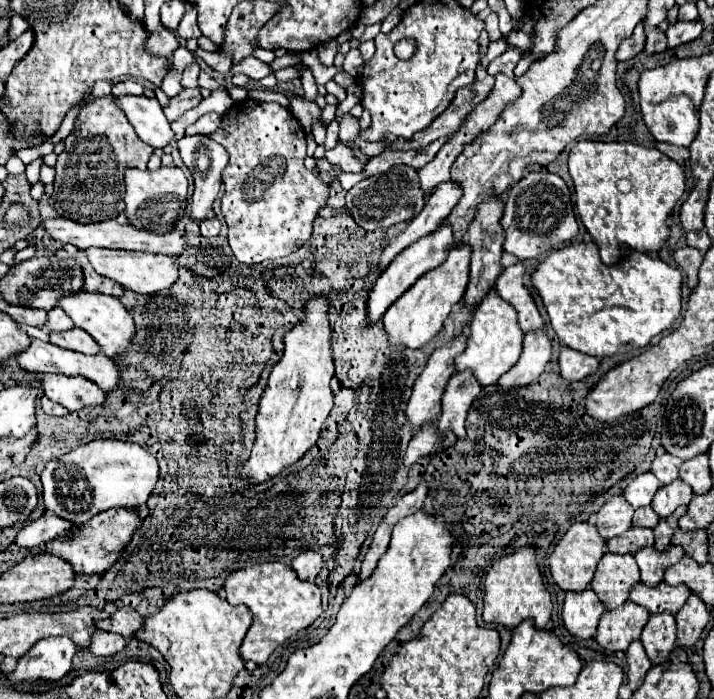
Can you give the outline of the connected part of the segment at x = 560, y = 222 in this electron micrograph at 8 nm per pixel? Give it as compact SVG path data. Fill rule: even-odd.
M530 171L506 193L500 225L504 231L504 251L516 255L520 261L538 259L542 253L552 251L578 235L570 191L558 175L546 171Z

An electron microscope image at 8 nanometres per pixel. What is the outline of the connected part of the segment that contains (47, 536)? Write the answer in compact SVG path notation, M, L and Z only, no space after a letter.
M44 515L38 521L28 523L24 529L20 529L18 537L16 537L16 545L24 547L24 549L32 549L32 547L40 547L46 545L52 539L62 539L70 533L72 523L68 523L66 519L58 517L58 515Z

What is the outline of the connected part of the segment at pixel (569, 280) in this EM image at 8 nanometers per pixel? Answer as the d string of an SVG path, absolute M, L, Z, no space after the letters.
M578 243L552 251L546 257L546 261L542 261L534 271L532 287L540 293L544 307L550 315L552 329L556 331L560 343L566 345L562 347L558 359L560 375L566 381L582 381L588 375L592 375L600 365L596 357L610 357L614 353L626 351L642 351L652 341L652 337L660 335L676 323L682 309L682 271L678 267L670 267L664 261L652 259L644 253L630 253L622 259L620 265L604 265L598 257L596 243Z

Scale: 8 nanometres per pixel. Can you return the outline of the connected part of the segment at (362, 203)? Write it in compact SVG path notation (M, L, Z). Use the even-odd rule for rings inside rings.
M396 165L392 171L364 179L346 193L346 209L364 231L384 229L402 221L410 221L422 211L422 207L424 193L420 191L418 171L408 165Z

